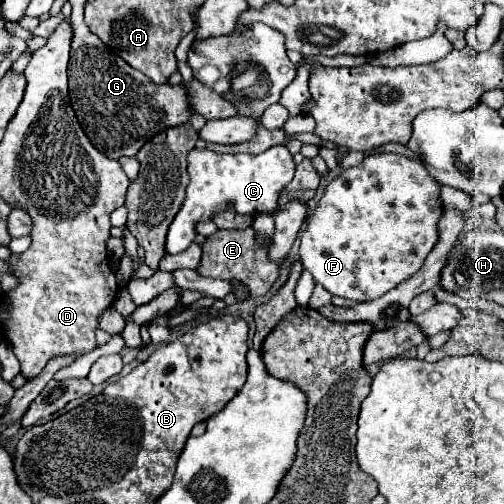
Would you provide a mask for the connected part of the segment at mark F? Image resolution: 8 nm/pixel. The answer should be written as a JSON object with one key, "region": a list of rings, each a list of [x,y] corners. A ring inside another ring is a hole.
{"region":[[[403,154],[365,156],[359,166],[343,170],[343,174],[327,184],[317,208],[307,218],[307,224],[299,234],[299,256],[303,268],[313,274],[317,284],[335,296],[353,302],[381,298],[381,294],[389,292],[393,286],[399,286],[405,278],[411,278],[413,272],[423,266],[429,250],[433,250],[437,244],[437,224],[443,216],[443,200],[439,194],[441,186],[431,174],[427,174],[421,158]]]}

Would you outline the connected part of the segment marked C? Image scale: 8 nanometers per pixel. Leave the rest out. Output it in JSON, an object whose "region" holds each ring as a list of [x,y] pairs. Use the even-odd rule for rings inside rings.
{"region":[[[273,146],[263,154],[219,154],[213,150],[193,148],[187,154],[189,186],[187,196],[167,232],[167,252],[179,254],[189,248],[197,236],[195,226],[199,222],[213,220],[221,210],[233,208],[237,214],[261,214],[277,208],[279,190],[285,188],[295,174],[295,160],[287,146]]]}

